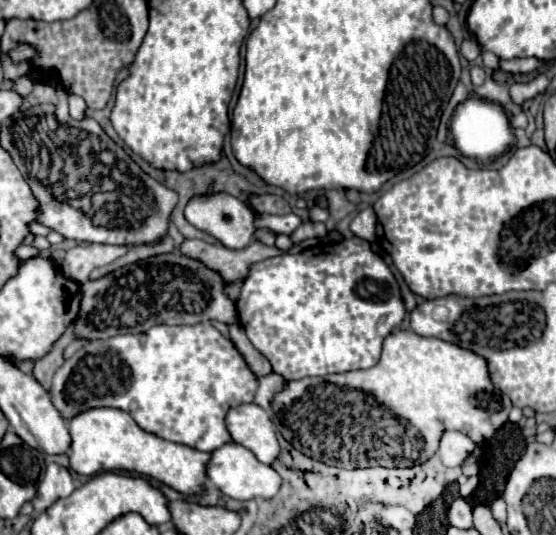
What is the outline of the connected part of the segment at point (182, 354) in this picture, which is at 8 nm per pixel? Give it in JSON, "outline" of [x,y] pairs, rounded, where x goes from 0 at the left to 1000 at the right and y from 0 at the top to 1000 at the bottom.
{"outline":[[[288,606],[288,609],[273,609],[266,621],[255,621],[255,624],[223,624],[223,628],[205,628],[205,632],[194,632],[194,636],[165,636],[158,639],[155,647],[140,650],[133,658],[129,669],[122,669],[112,688],[97,699],[97,710],[94,710],[94,729],[90,729],[90,740],[94,740],[94,751],[97,759],[108,766],[108,774],[115,781],[129,781],[137,778],[140,770],[151,770],[158,763],[173,763],[173,759],[201,759],[201,763],[216,763],[216,766],[227,766],[252,800],[259,800],[263,807],[273,807],[288,819],[299,819],[299,822],[309,822],[309,826],[324,826],[324,830],[335,830],[335,834],[345,834],[353,841],[363,841],[363,845],[381,845],[388,837],[396,837],[399,830],[414,826],[414,811],[403,796],[403,778],[406,770],[417,763],[417,759],[432,759],[439,751],[453,751],[457,744],[457,733],[464,725],[464,707],[453,699],[453,692],[446,688],[446,680],[439,677],[439,669],[432,665],[432,658],[424,654],[424,647],[417,643],[417,636],[403,632],[381,606],[353,606],[353,609],[299,609],[299,606]]]}

